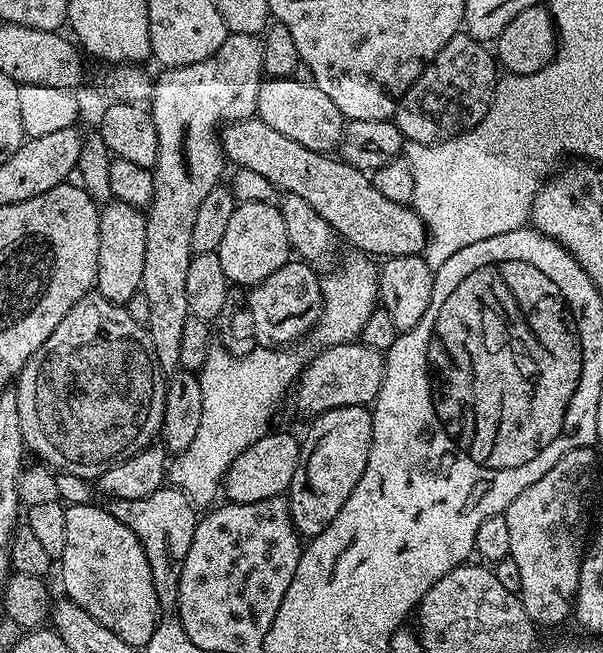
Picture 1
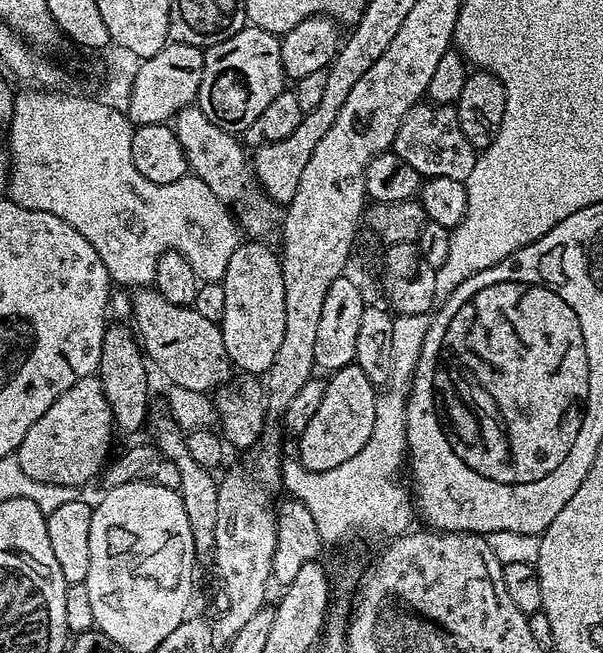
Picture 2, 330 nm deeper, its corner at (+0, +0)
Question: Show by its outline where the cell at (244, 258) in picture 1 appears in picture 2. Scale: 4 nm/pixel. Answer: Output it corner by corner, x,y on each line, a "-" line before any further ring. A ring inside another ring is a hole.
248,238
237,243
234,254
230,254
230,263
226,265
223,278
226,290
226,314
219,320
222,330
222,342
226,346
229,361
241,373
267,373
274,362
274,354
278,354
278,346
282,346
282,330
286,330
286,290
282,282
282,266
280,256
256,238

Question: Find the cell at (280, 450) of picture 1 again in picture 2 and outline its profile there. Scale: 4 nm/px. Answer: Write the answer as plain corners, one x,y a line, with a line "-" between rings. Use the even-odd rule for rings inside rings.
356,363
347,364
345,368
331,373
326,383
326,398
322,398
318,411
314,413
314,419
298,438
298,459
300,465
309,472
321,472
331,470
334,466
342,466
342,462
354,458
354,454
358,454
358,450
366,446
374,430
378,388
370,382
370,378
366,378
366,374
362,374

